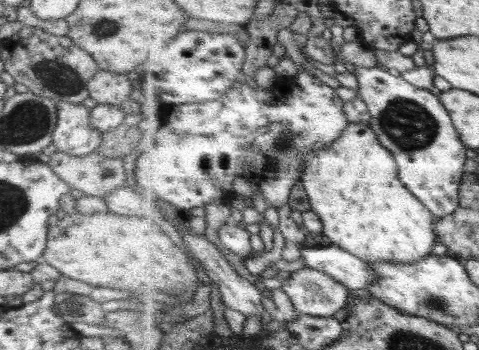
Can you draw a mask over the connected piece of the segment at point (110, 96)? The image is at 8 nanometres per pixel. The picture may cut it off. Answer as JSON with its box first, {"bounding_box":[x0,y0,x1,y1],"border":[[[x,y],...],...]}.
{"bounding_box":[87,70,131,106],"border":[[[98,70],[87,83],[89,97],[98,104],[118,106],[129,99],[131,81],[126,74]]]}

